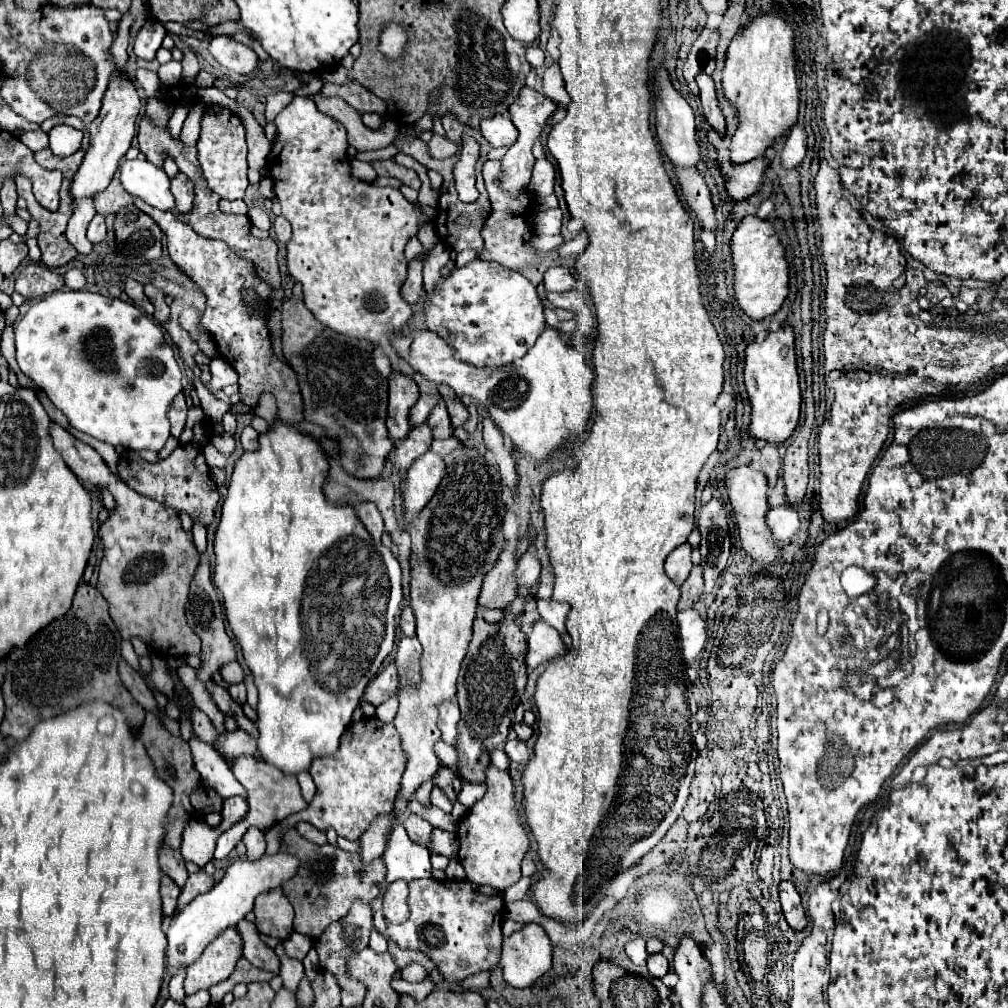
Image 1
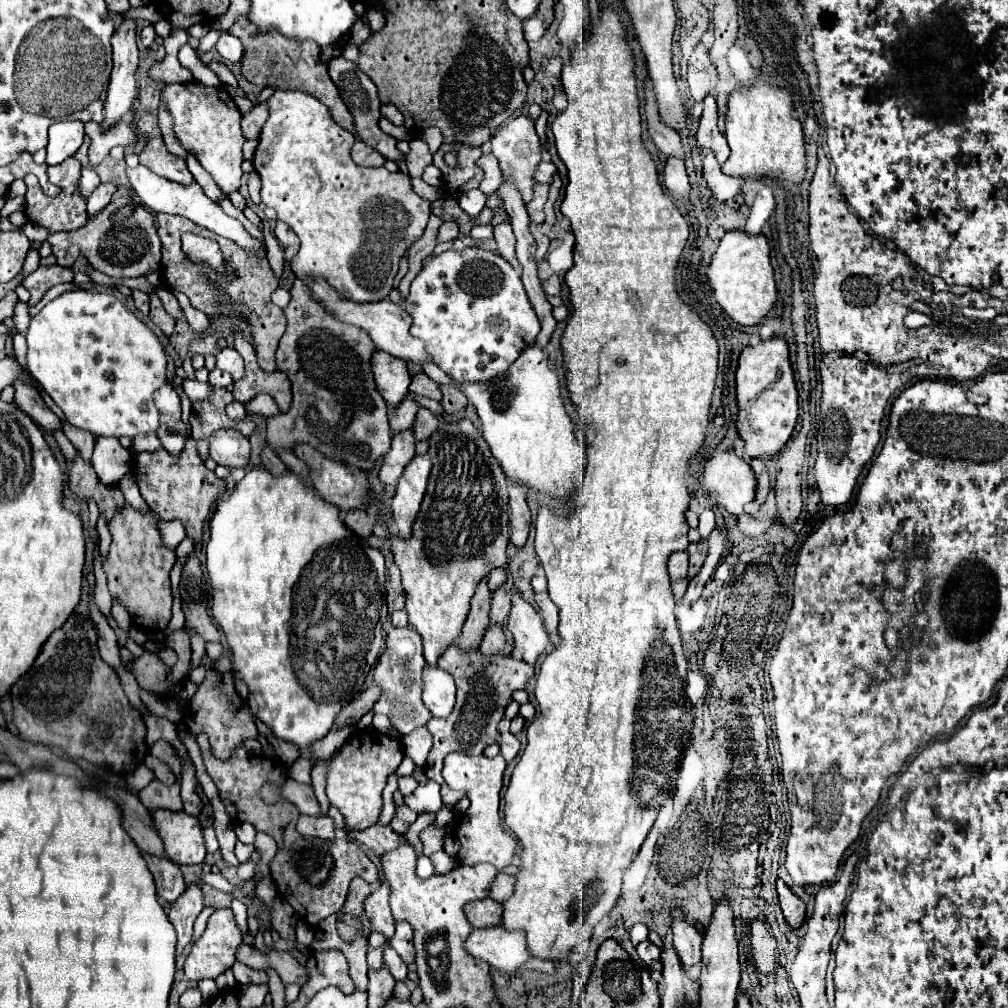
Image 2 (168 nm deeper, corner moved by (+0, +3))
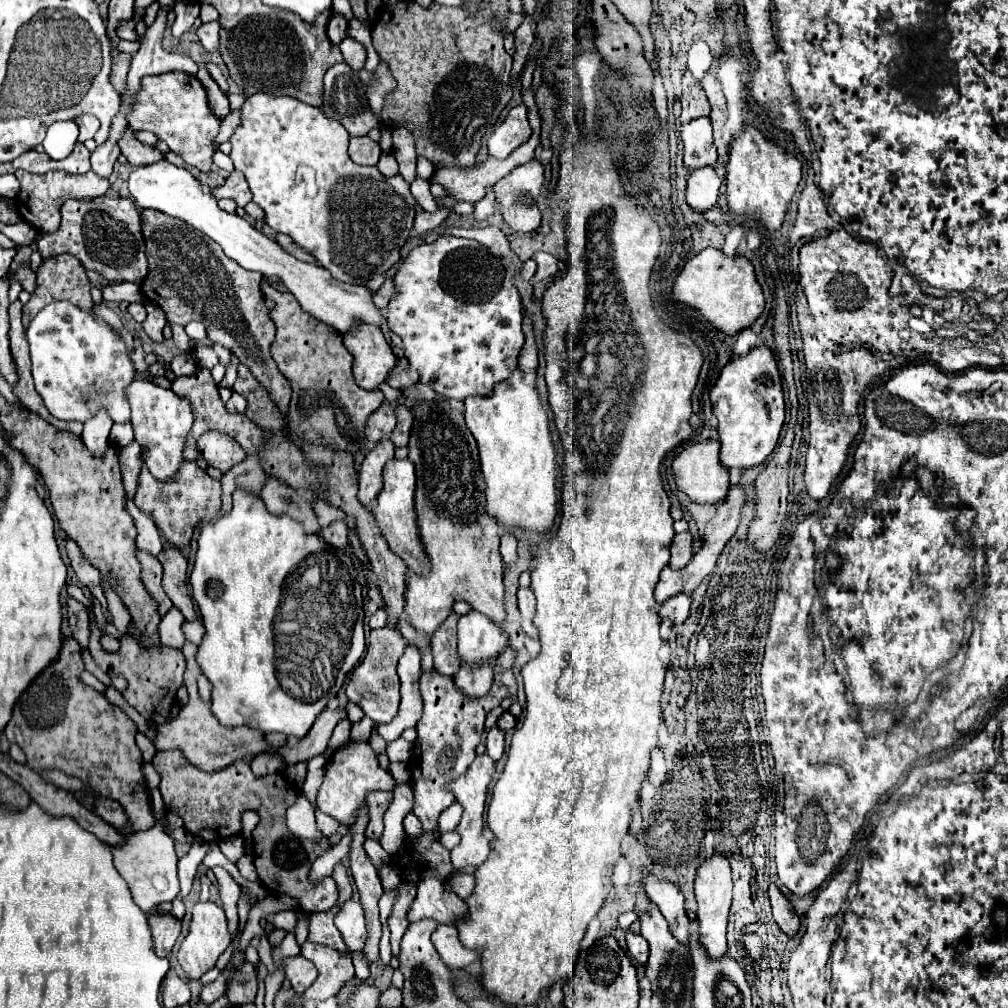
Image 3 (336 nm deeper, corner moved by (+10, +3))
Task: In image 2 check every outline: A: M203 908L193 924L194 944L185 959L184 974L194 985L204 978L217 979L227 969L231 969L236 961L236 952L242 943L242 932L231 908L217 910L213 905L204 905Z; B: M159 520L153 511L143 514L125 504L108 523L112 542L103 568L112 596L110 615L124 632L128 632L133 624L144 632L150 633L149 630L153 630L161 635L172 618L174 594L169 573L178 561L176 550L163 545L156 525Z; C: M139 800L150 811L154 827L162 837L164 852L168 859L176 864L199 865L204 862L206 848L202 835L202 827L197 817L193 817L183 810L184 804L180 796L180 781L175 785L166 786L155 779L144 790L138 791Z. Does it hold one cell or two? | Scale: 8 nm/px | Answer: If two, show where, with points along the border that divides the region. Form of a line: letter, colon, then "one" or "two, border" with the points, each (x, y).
A: two, border (216, 909), (206, 920), (205, 927), (200, 936), (194, 941)
B: two, border (112, 599), (115, 598), (122, 604), (132, 623)
C: two, border (182, 810), (168, 810), (164, 807), (157, 807), (150, 811)

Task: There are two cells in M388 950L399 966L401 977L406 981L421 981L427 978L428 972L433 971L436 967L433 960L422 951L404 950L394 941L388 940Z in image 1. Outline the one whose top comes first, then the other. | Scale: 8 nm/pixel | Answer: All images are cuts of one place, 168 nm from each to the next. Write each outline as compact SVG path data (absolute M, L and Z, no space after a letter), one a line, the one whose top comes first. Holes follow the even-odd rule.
M388 940L388 950L391 953L395 962L397 962L397 966L402 970L406 965L410 965L410 963L417 962L420 963L420 966L425 967L427 972L433 971L436 965L433 963L425 953L419 950L404 950L395 944L394 941Z
M413 962L410 965L406 965L405 968L400 970L401 977L410 982L421 981L423 978L427 978L427 969L420 966L420 963Z

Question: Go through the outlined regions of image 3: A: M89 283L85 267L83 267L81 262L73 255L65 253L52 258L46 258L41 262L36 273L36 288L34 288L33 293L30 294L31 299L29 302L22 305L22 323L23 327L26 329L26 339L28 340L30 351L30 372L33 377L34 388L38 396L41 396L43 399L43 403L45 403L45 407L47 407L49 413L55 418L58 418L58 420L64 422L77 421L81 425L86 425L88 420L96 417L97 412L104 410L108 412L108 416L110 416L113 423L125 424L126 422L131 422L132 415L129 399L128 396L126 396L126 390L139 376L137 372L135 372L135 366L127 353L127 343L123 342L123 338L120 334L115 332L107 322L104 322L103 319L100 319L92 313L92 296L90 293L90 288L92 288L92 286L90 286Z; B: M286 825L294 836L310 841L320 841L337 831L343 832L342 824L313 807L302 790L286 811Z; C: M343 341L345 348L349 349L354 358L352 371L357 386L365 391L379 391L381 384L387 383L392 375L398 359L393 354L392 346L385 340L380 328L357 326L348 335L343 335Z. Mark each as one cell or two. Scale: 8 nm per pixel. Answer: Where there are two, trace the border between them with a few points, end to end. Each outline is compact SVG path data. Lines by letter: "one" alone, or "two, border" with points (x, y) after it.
A: two, border (91, 313), (66, 299), (52, 299), (30, 320), (25, 328)
B: two, border (316, 809), (315, 827), (323, 838)
C: one

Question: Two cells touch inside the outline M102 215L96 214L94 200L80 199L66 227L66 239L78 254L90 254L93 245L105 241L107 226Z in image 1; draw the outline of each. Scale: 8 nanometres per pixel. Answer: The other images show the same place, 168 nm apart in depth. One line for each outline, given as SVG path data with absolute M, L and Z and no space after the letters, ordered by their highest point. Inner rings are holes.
M80 199L73 209L66 227L66 239L78 254L90 254L93 245L87 240L86 231L96 215L94 200Z
M96 214L92 221L90 221L86 237L92 245L99 245L105 241L105 235L107 235L107 226L105 224L105 219L99 214Z

